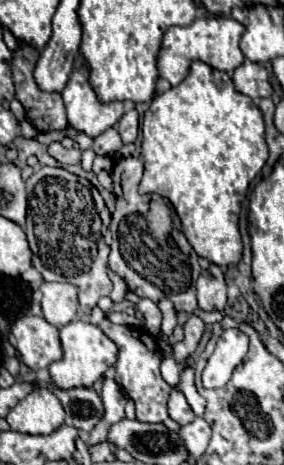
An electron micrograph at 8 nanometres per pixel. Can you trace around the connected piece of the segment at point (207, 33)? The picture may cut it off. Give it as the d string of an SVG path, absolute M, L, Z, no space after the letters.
M208 16L208 18L198 18L190 26L172 26L162 40L162 48L158 54L158 70L160 78L168 80L172 86L180 84L190 70L190 64L194 60L202 60L210 64L212 68L218 68L222 72L232 72L244 62L244 54L238 48L238 42L244 34L244 24L240 24L234 18L226 16Z

